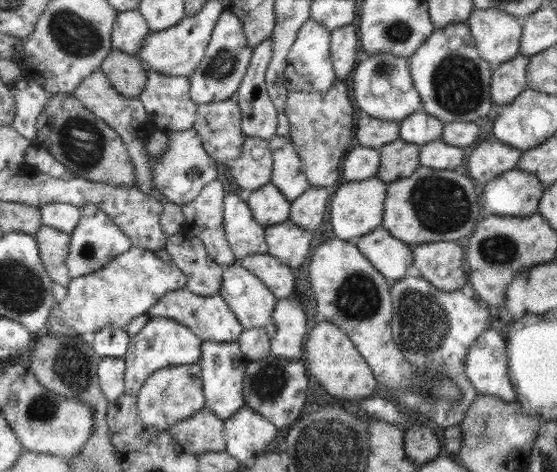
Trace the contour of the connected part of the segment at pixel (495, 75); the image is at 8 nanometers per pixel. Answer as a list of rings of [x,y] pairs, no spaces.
[[[519,53],[514,59],[492,68],[490,93],[494,103],[508,105],[527,88],[528,62],[529,58]]]

